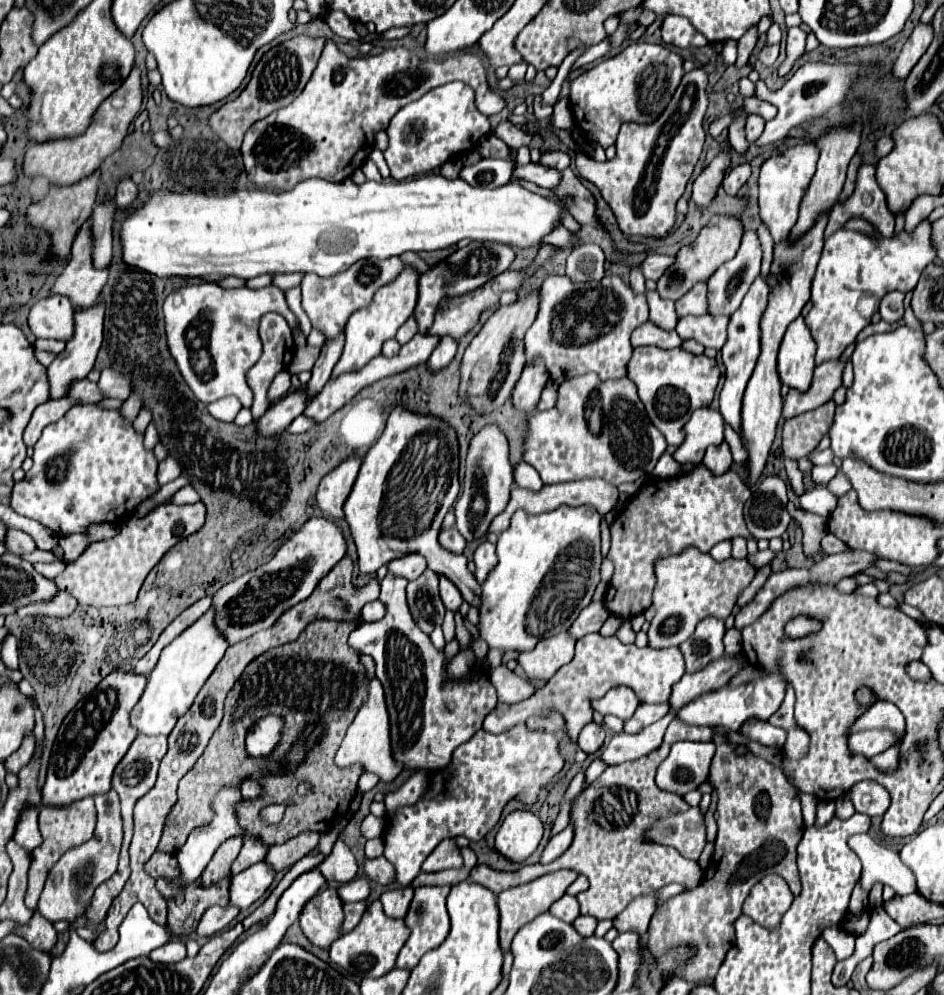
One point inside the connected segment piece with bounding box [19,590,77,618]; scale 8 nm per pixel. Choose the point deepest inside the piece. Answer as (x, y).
(62, 605)

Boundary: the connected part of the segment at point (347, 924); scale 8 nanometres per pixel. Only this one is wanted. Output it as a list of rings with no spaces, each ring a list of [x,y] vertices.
[[[355,902],[355,904],[345,904],[345,906],[343,906],[345,918],[343,918],[343,924],[341,924],[341,934],[351,932],[351,930],[359,924],[365,908],[367,908],[365,902]]]

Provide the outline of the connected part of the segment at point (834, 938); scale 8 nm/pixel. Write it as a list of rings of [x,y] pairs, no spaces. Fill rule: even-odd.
[[[840,927],[827,928],[823,931],[822,937],[833,949],[837,960],[844,960],[853,954],[855,936],[843,932]]]

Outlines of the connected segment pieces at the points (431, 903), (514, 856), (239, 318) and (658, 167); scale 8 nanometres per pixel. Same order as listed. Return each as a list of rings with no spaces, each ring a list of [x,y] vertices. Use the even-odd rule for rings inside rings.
[[[419,886],[419,888],[415,888],[415,896],[413,896],[409,912],[405,916],[405,924],[409,926],[411,936],[399,952],[397,968],[413,970],[419,964],[423,954],[437,948],[439,944],[443,944],[443,940],[449,936],[449,914],[445,908],[445,898],[447,898],[449,890],[451,890],[449,886]]]
[[[515,810],[503,822],[495,836],[495,848],[507,858],[521,862],[535,852],[541,842],[541,820],[529,810]]]
[[[217,282],[189,284],[167,296],[167,300],[163,304],[163,312],[165,312],[165,330],[167,330],[169,350],[171,350],[173,358],[177,360],[177,366],[179,366],[185,382],[189,384],[189,388],[193,390],[197,400],[201,400],[203,404],[211,404],[213,400],[219,400],[223,396],[237,396],[241,400],[241,404],[249,408],[253,402],[253,394],[251,394],[251,388],[249,388],[245,376],[247,376],[247,370],[255,364],[255,360],[263,352],[261,338],[257,332],[257,324],[259,324],[261,316],[267,312],[277,312],[287,320],[291,330],[299,326],[299,321],[287,305],[284,292],[273,284],[265,286],[265,288],[257,288],[257,290],[223,288]],[[201,352],[205,352],[209,356],[209,360],[207,360],[209,366],[205,370],[199,366]]]
[[[699,66],[693,68],[691,72],[683,74],[681,84],[677,86],[671,102],[667,104],[665,112],[661,112],[661,116],[657,120],[653,120],[653,124],[623,124],[621,132],[617,136],[617,154],[611,160],[599,162],[595,158],[591,158],[585,152],[577,152],[575,156],[575,164],[577,170],[583,178],[587,178],[589,182],[593,182],[603,198],[609,202],[609,206],[613,208],[619,228],[627,234],[627,236],[653,236],[653,238],[663,238],[675,224],[675,202],[681,198],[687,180],[693,174],[695,164],[699,162],[701,154],[703,154],[703,144],[705,144],[705,130],[703,130],[703,118],[705,118],[705,110],[707,110],[707,72]]]

